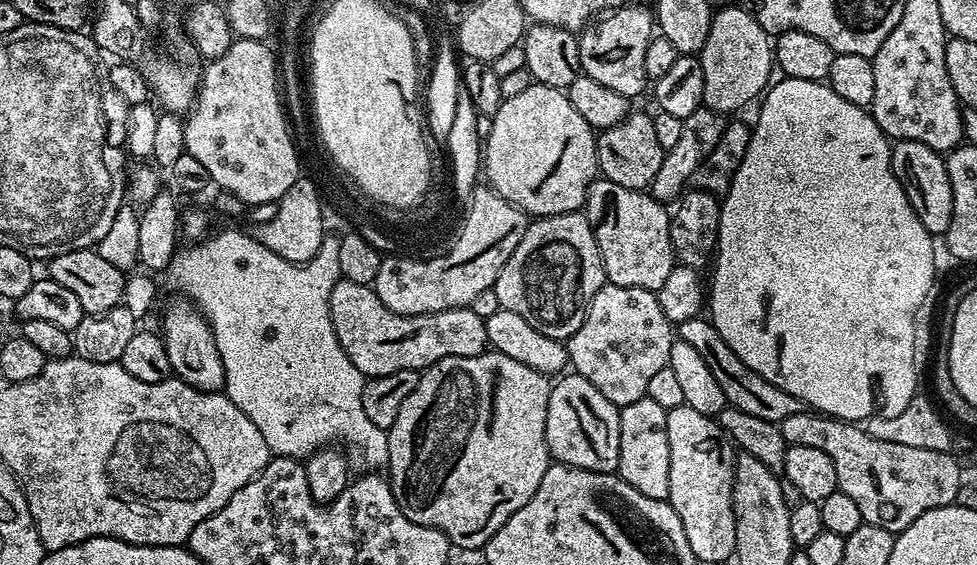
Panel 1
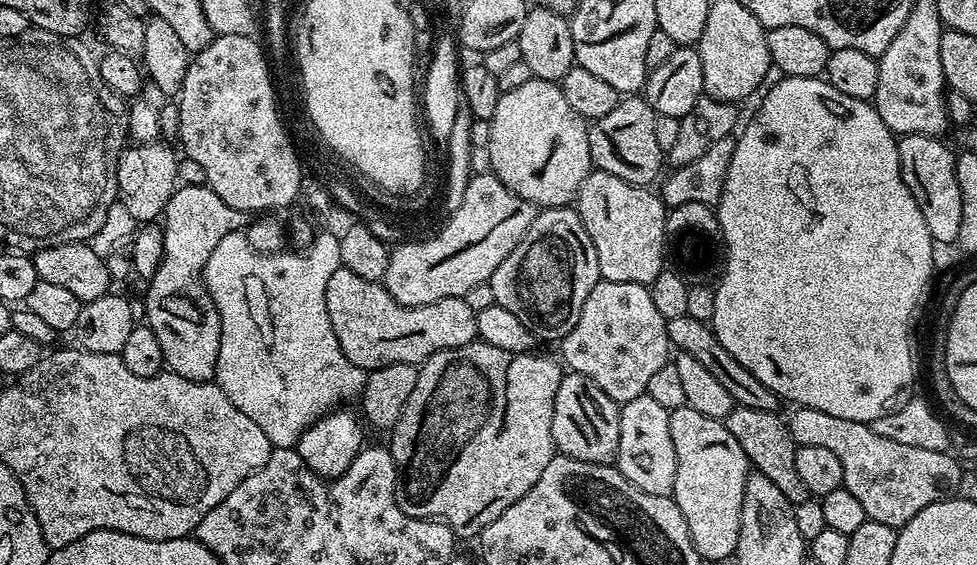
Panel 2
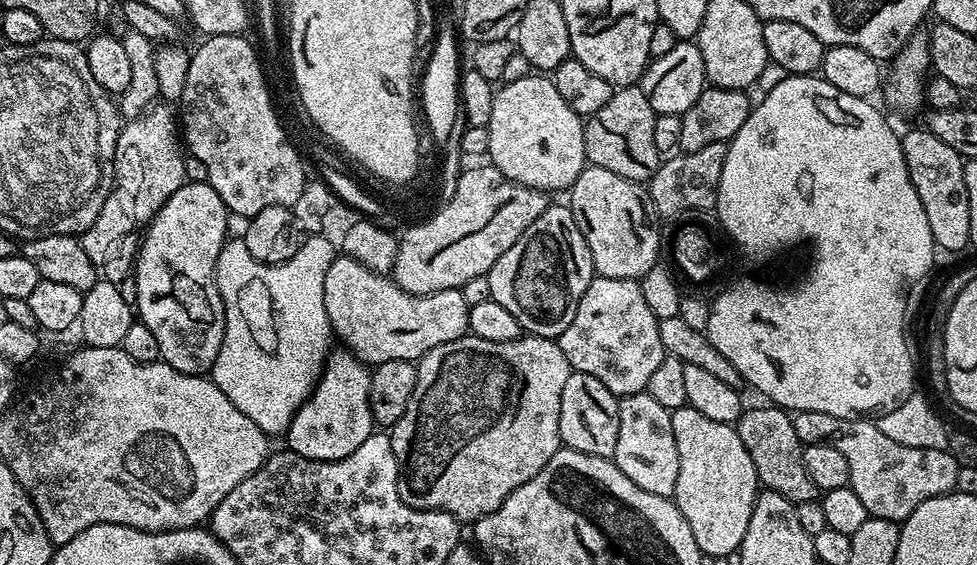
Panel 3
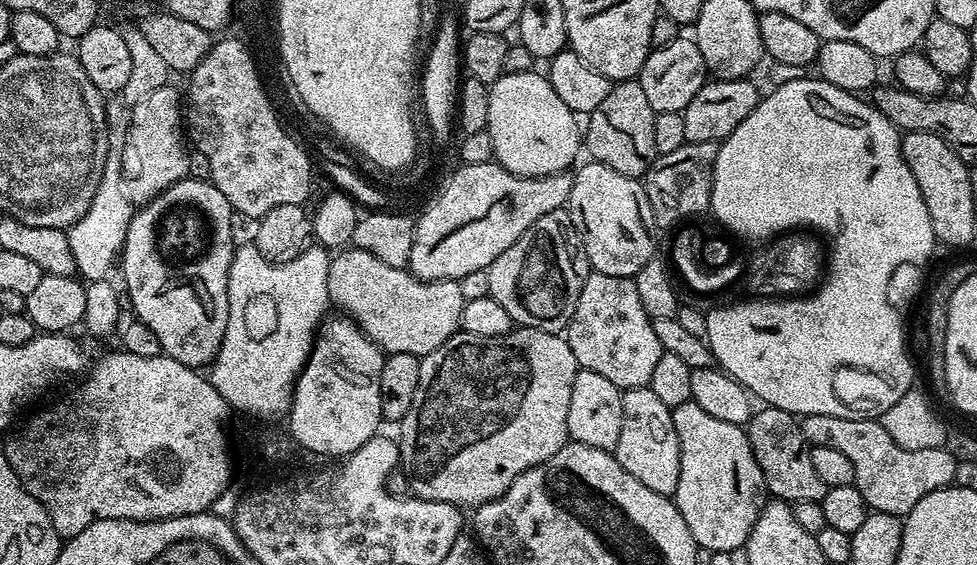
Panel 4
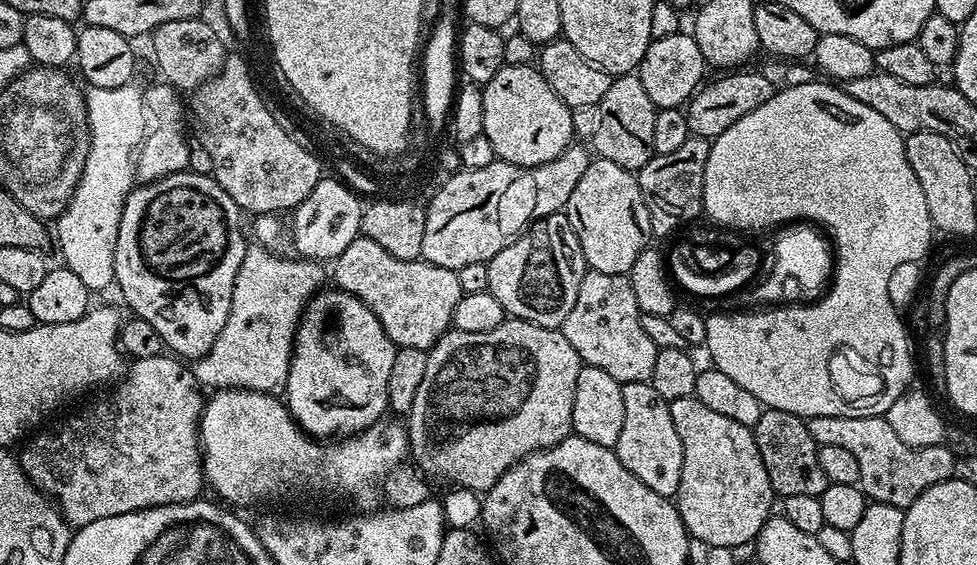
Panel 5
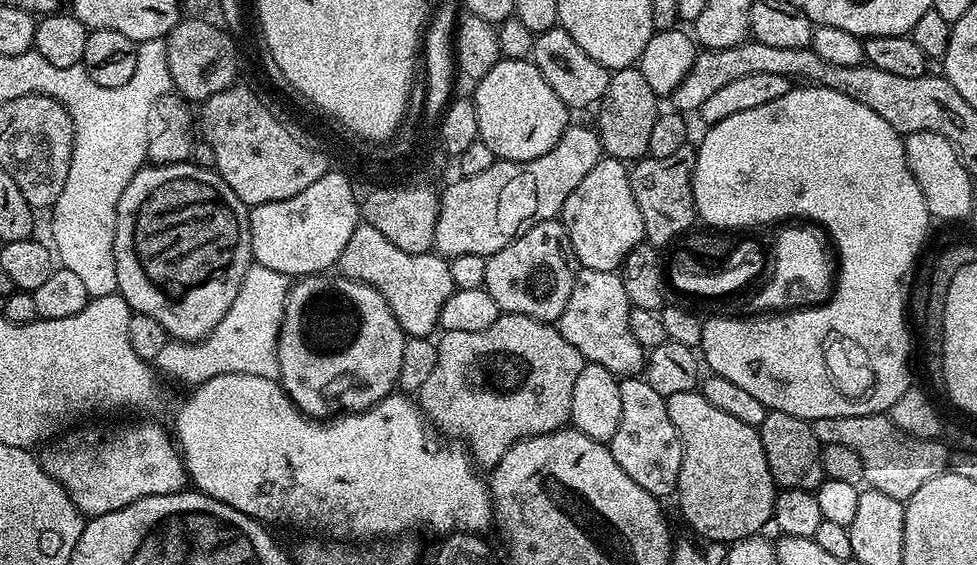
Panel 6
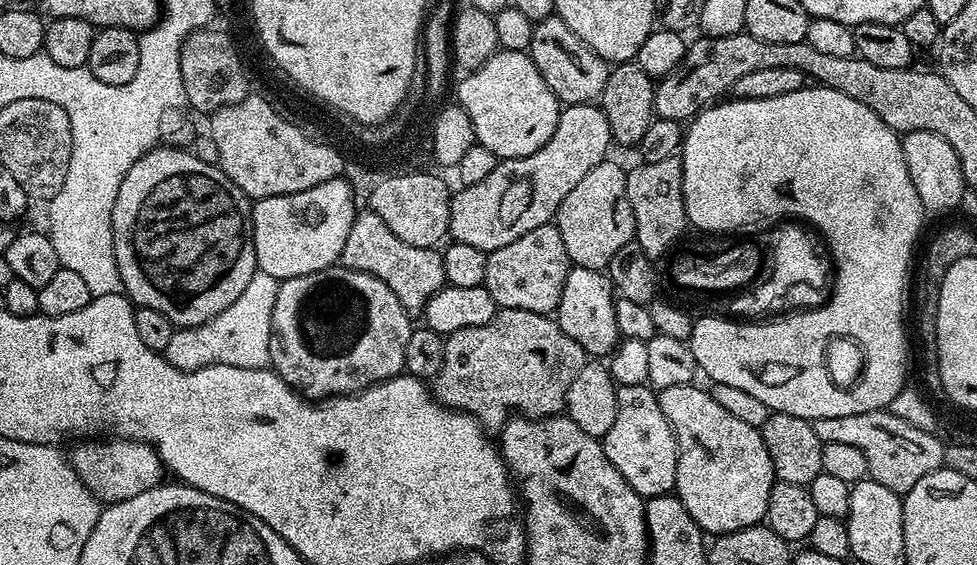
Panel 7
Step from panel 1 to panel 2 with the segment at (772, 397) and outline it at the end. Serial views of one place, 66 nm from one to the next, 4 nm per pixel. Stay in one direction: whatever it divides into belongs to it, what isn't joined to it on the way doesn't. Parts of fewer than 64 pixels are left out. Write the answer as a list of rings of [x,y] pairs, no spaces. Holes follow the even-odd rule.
[[[689,314],[682,318],[670,318],[667,322],[669,345],[676,352],[690,354],[690,358],[698,361],[730,393],[733,405],[772,412],[781,407],[780,397],[774,395],[766,386],[762,386],[762,382],[758,382],[758,378],[754,378],[754,374],[750,374],[750,370],[746,370],[746,366],[742,366],[742,362],[738,362],[738,358],[730,355],[726,346],[722,346],[722,342],[718,342],[718,338],[705,321],[703,324],[695,314]]]

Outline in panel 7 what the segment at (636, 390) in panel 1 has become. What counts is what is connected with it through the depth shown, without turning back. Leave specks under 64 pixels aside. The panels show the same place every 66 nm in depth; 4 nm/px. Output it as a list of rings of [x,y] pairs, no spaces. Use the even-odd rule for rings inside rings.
[[[569,267],[566,286],[562,286],[562,298],[558,298],[554,313],[556,325],[562,334],[570,334],[570,338],[574,338],[574,342],[578,342],[589,357],[611,357],[622,340],[618,322],[614,318],[617,299],[612,281],[601,269]]]

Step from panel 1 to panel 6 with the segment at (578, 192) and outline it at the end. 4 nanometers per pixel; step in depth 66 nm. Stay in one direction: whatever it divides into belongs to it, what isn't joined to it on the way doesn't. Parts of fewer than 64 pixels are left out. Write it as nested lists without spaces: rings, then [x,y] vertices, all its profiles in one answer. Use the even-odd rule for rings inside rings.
[[[501,59],[482,79],[475,81],[476,93],[471,93],[470,98],[476,107],[478,114],[479,139],[494,150],[494,154],[502,160],[529,160],[546,154],[562,138],[562,134],[570,126],[570,109],[550,90],[546,78],[538,74],[536,67],[532,65],[531,59],[505,60]]]

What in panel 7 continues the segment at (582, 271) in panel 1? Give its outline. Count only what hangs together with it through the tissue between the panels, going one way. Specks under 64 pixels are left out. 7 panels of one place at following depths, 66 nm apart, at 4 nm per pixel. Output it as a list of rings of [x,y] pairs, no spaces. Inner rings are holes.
[[[549,222],[522,234],[510,242],[510,246],[488,253],[483,286],[500,308],[552,314],[558,306],[558,298],[562,298],[562,286],[566,286],[569,267],[562,234],[558,234],[555,223]]]

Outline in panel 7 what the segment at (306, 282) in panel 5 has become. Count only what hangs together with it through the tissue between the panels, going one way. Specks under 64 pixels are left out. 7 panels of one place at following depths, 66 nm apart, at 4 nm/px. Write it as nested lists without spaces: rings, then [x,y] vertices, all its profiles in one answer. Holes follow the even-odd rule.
[[[259,270],[250,278],[250,286],[238,294],[238,298],[222,314],[193,328],[177,328],[172,347],[162,355],[178,370],[193,372],[206,366],[242,366],[243,368],[267,368],[270,358],[270,330],[274,314],[274,298],[278,298],[278,281]]]

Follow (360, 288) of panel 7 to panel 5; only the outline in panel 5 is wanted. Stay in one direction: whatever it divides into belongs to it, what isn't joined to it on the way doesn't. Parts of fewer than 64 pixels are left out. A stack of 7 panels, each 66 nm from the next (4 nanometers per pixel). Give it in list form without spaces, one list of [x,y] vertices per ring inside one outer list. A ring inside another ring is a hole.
[[[335,286],[328,287],[305,303],[304,312],[296,322],[282,396],[288,405],[288,413],[307,435],[313,438],[347,438],[365,432],[371,424],[381,423],[383,416],[380,415],[389,411],[386,382],[390,382],[397,346],[386,330],[382,330],[382,322],[378,322],[374,313],[355,294],[343,292]]]

